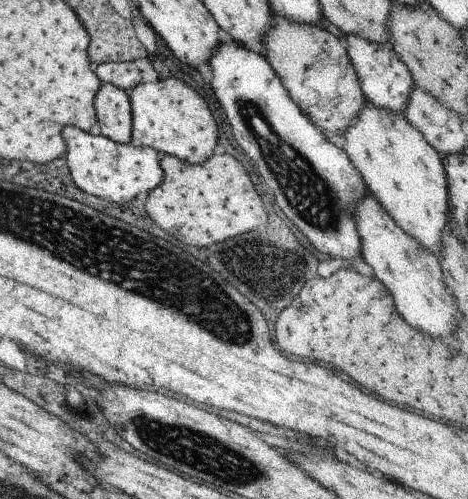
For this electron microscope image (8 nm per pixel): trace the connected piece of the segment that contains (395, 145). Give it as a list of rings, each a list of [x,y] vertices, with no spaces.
[[[368,102],[360,107],[350,126],[342,133],[344,144],[341,149],[351,165],[359,172],[365,188],[382,205],[393,221],[419,245],[425,246],[439,257],[441,236],[447,224],[447,182],[442,161],[427,144],[422,133],[404,118],[404,114],[378,108]]]

